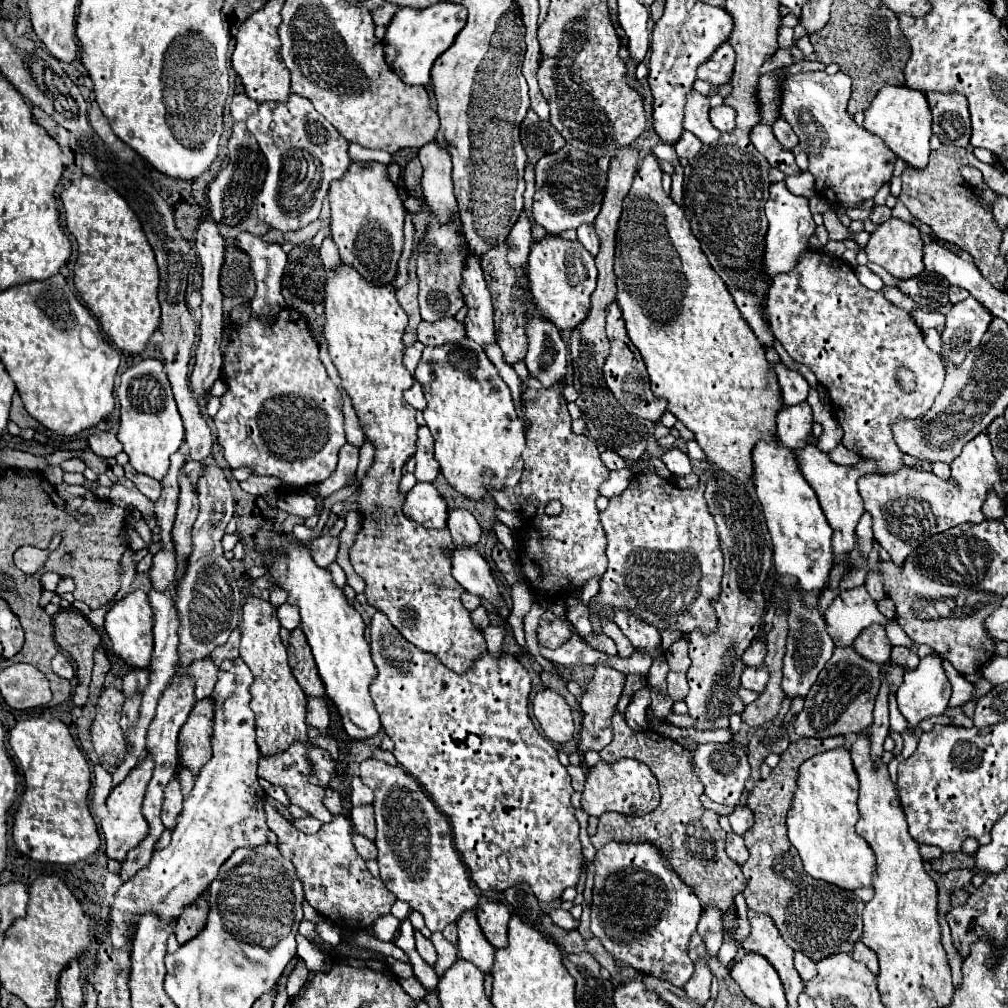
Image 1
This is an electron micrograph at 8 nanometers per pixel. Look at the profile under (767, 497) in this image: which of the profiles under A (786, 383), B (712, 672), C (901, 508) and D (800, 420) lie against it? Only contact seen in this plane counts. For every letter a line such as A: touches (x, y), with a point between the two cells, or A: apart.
A: apart
B: touches (765, 524)
C: apart
D: touches (785, 446)

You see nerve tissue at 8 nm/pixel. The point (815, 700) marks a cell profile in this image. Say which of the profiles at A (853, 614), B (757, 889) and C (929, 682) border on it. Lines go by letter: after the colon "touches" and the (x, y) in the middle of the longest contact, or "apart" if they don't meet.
A: touches (843, 645)
B: touches (821, 738)
C: apart

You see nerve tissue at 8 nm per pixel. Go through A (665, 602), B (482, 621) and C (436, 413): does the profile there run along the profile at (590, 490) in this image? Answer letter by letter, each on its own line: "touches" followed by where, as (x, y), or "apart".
A: touches (606, 543)
B: apart
C: touches (521, 473)

